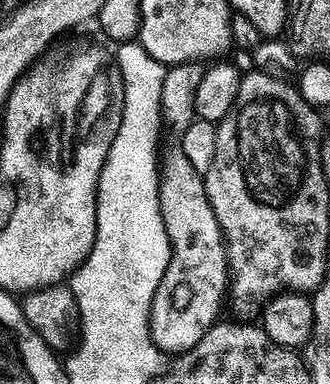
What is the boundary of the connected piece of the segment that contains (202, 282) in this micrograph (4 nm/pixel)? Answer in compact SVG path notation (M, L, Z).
M182 153L178 155L176 162L168 165L166 163L162 169L159 180L159 211L161 220L165 220L165 232L169 236L171 259L153 296L151 338L160 350L170 352L180 349L179 342L194 344L201 340L201 336L205 336L205 332L209 332L220 321L219 313L223 310L223 301L228 301L229 298L229 267L227 243L223 241L223 229L217 224L217 216L213 216L204 175L196 172Z

